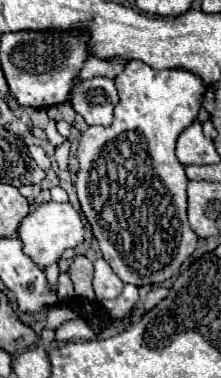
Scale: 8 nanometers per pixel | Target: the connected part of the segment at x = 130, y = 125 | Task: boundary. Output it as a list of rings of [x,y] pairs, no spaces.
[[[137,59],[129,61],[121,75],[115,77],[119,103],[115,107],[115,121],[109,127],[89,127],[79,141],[79,171],[75,189],[81,209],[91,223],[93,235],[99,241],[103,259],[119,275],[123,283],[159,285],[171,279],[183,261],[191,257],[197,247],[197,235],[187,221],[187,177],[185,167],[175,155],[175,141],[179,133],[189,127],[199,113],[205,83],[185,69],[153,69]]]

